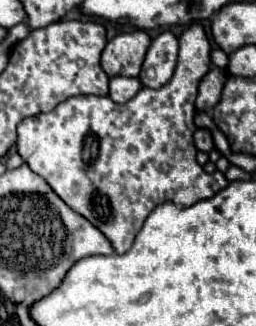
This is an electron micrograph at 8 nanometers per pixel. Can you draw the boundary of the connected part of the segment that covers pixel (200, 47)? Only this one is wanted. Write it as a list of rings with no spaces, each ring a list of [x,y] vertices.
[[[192,24],[180,36],[178,66],[168,84],[158,90],[142,88],[126,104],[116,104],[108,96],[72,96],[48,114],[24,118],[18,124],[18,154],[74,212],[90,220],[112,242],[116,254],[126,254],[144,220],[156,206],[164,202],[172,202],[180,208],[192,206],[198,200],[212,198],[228,186],[222,172],[206,174],[202,170],[196,162],[196,148],[192,142],[196,130],[194,100],[198,94],[198,82],[210,66],[210,40],[200,24]]]

